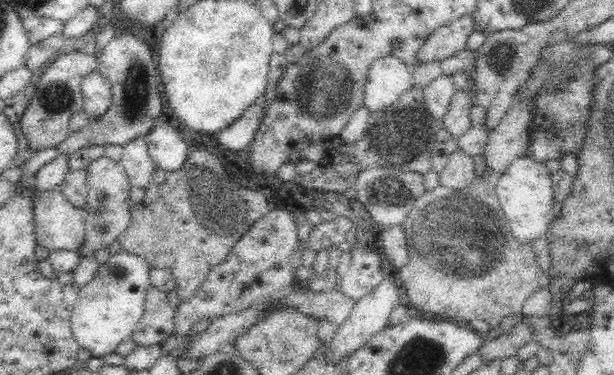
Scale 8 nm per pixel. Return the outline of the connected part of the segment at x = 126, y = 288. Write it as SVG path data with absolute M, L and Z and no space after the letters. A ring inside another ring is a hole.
M119 249L115 254L110 254L107 262L100 265L97 274L91 282L82 286L78 292L78 301L74 306L71 316L71 331L73 337L81 348L86 348L93 357L103 357L105 354L115 352L117 345L122 341L131 338L144 314L144 304L147 289L151 287L149 263L131 251Z

